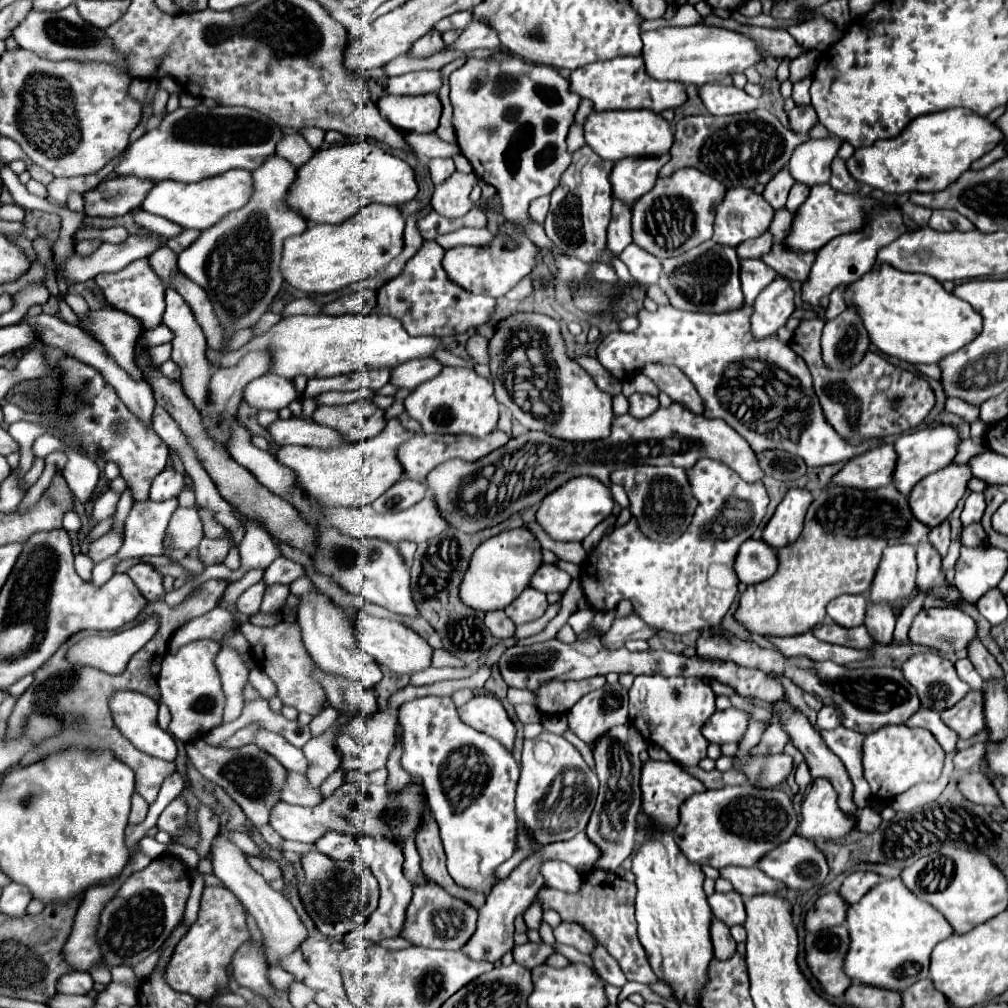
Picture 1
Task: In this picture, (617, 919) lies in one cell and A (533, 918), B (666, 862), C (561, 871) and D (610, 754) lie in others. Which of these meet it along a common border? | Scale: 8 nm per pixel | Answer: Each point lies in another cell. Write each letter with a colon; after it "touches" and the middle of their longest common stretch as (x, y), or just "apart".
A: touches (541, 905)
B: touches (639, 939)
C: touches (565, 891)
D: touches (604, 870)

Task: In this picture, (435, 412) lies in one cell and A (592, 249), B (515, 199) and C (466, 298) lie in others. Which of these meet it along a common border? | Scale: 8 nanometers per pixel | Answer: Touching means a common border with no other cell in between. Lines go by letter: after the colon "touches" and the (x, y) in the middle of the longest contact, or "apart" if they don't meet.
A: apart
B: apart
C: apart

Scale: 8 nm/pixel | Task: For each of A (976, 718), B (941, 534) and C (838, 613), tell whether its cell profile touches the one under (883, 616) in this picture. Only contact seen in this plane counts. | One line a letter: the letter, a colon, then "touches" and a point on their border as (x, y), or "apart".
A: apart
B: apart
C: touches (865, 612)

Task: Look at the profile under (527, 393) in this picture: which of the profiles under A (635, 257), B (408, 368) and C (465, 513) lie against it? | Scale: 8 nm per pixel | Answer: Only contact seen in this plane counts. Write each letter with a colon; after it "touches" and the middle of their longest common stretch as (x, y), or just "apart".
A: apart
B: apart
C: touches (572, 440)

